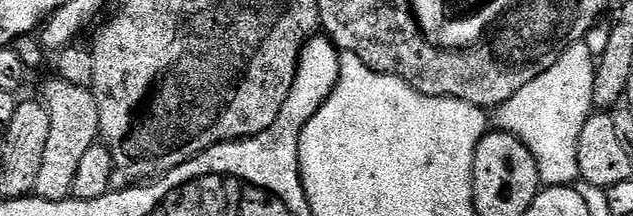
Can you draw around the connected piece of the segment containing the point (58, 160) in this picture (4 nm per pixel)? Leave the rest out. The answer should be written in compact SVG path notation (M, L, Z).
M53 78L44 86L41 100L51 116L51 137L47 143L43 169L38 182L35 183L34 195L41 200L65 200L71 196L73 178L77 178L81 158L85 158L85 154L100 139L95 93L90 87Z

